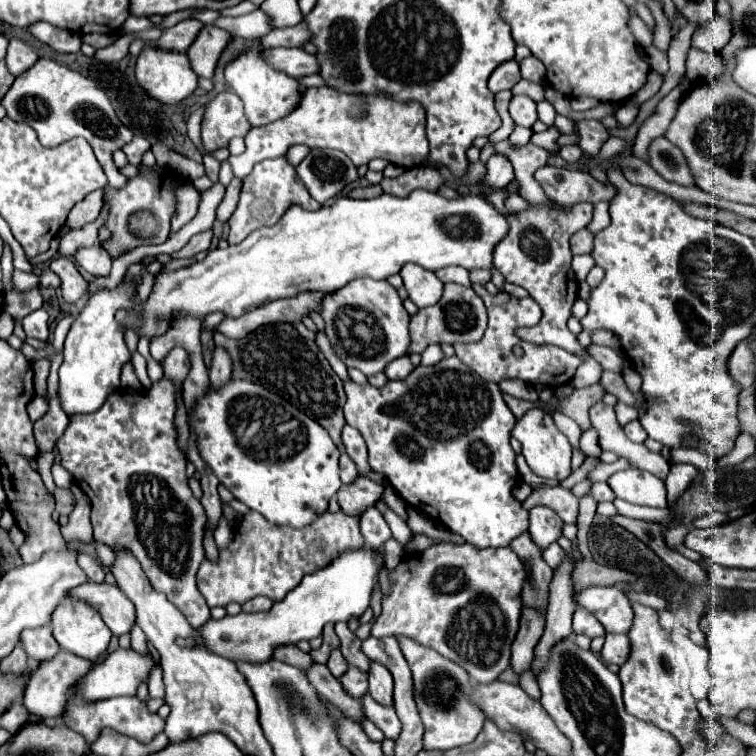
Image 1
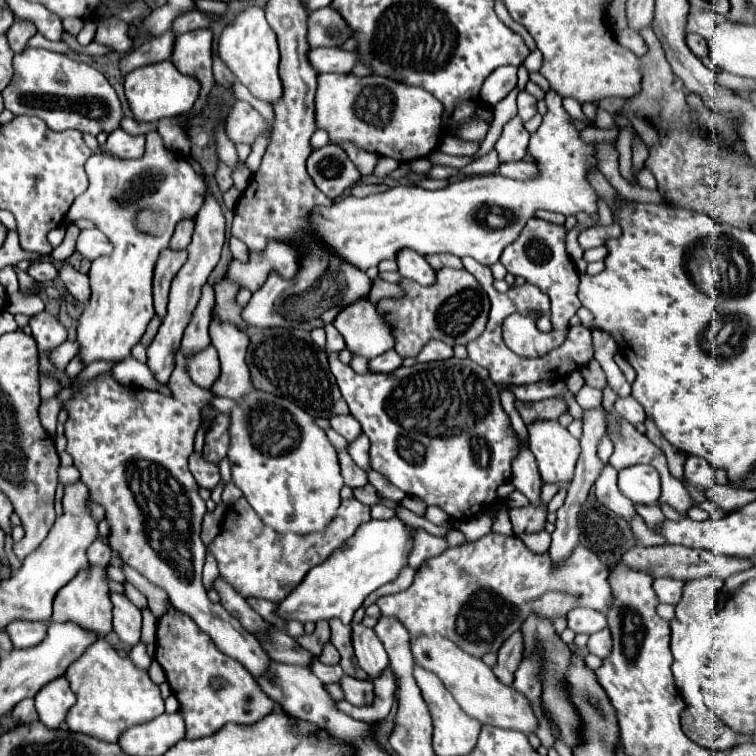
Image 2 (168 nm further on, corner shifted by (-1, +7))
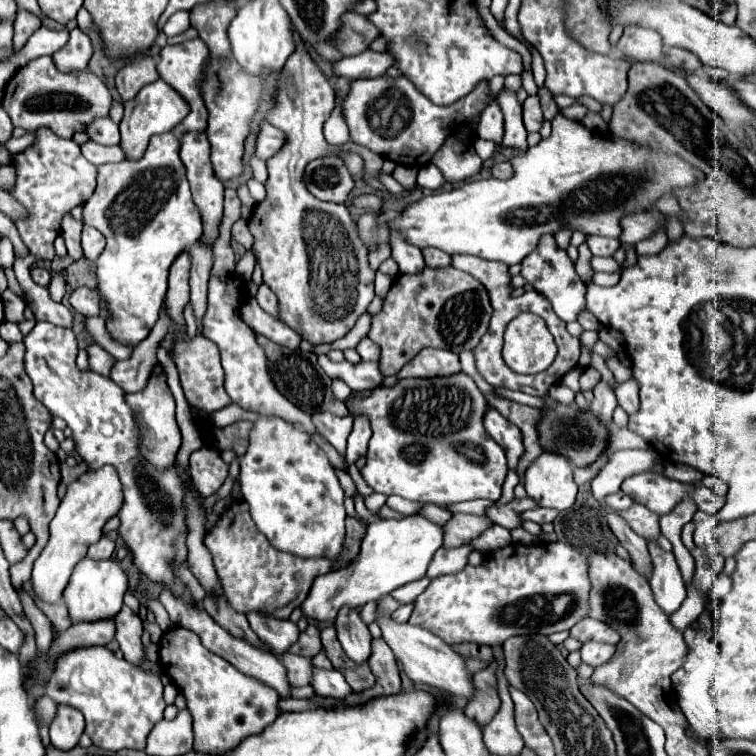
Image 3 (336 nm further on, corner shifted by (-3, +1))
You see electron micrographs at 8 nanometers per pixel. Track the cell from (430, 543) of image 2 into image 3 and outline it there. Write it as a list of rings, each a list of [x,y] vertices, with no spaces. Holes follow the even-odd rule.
[[[462,545],[462,547],[454,547],[454,549],[446,549],[440,547],[432,559],[432,563],[428,565],[426,577],[434,579],[438,575],[446,575],[446,573],[456,573],[460,571],[466,563],[468,563],[468,553],[472,551],[470,545]]]

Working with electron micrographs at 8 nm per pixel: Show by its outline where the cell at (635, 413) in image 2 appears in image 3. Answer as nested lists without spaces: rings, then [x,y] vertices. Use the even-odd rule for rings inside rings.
[[[634,379],[626,381],[626,383],[620,383],[616,387],[616,399],[618,399],[618,405],[628,413],[628,415],[634,415],[638,409],[640,409],[640,401],[638,401],[638,385]]]

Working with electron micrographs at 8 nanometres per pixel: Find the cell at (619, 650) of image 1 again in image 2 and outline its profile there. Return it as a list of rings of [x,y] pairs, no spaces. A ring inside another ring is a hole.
[[[604,629],[604,631],[598,631],[598,633],[592,633],[588,643],[586,643],[588,651],[598,655],[598,657],[608,657],[610,651],[612,651],[612,637],[610,637],[610,631]]]

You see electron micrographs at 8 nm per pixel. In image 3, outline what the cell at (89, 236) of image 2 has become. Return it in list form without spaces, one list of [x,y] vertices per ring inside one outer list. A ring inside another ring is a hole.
[[[84,227],[82,231],[82,251],[88,261],[96,261],[104,251],[104,235],[94,227]]]

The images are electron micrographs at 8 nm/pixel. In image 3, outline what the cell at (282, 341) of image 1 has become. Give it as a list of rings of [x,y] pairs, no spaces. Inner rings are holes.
[[[256,335],[258,343],[262,345],[264,353],[266,353],[266,359],[268,359],[268,371],[270,371],[270,377],[276,385],[276,389],[288,399],[292,401],[296,407],[300,407],[302,411],[314,415],[314,413],[320,413],[320,411],[330,411],[338,417],[346,417],[348,415],[348,409],[342,401],[338,401],[332,393],[332,379],[326,375],[326,373],[318,373],[312,363],[308,361],[308,357],[304,357],[300,351],[290,351],[288,347],[282,347],[262,335]]]

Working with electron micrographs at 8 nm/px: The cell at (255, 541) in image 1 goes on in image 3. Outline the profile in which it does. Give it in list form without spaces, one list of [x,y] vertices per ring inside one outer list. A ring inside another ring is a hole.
[[[234,501],[220,517],[216,527],[210,531],[206,537],[206,547],[212,553],[216,573],[222,581],[224,593],[232,609],[238,613],[250,613],[250,611],[260,611],[266,615],[274,615],[278,609],[296,603],[300,605],[314,581],[314,577],[324,575],[332,571],[336,565],[346,567],[360,551],[360,543],[366,535],[368,521],[360,517],[346,517],[346,537],[342,543],[342,551],[334,559],[302,559],[302,557],[292,557],[290,553],[278,551],[270,545],[270,541],[258,531],[254,525],[248,503]]]

